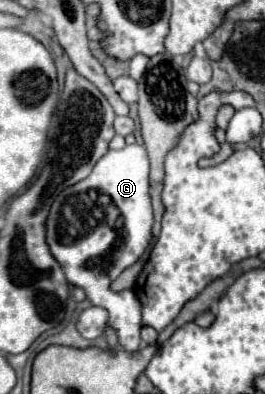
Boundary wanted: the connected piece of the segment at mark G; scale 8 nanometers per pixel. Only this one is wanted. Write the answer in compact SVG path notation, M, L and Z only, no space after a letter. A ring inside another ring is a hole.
M125 145L119 151L107 151L97 165L93 167L91 175L65 191L53 201L49 219L47 219L47 243L51 247L53 257L61 263L67 281L73 287L81 287L87 293L91 305L99 305L109 311L109 327L117 331L119 347L127 351L141 349L141 303L133 291L111 291L109 285L129 267L135 265L151 243L151 225L153 225L153 211L151 211L151 197L149 197L149 159L147 151L141 145Z

